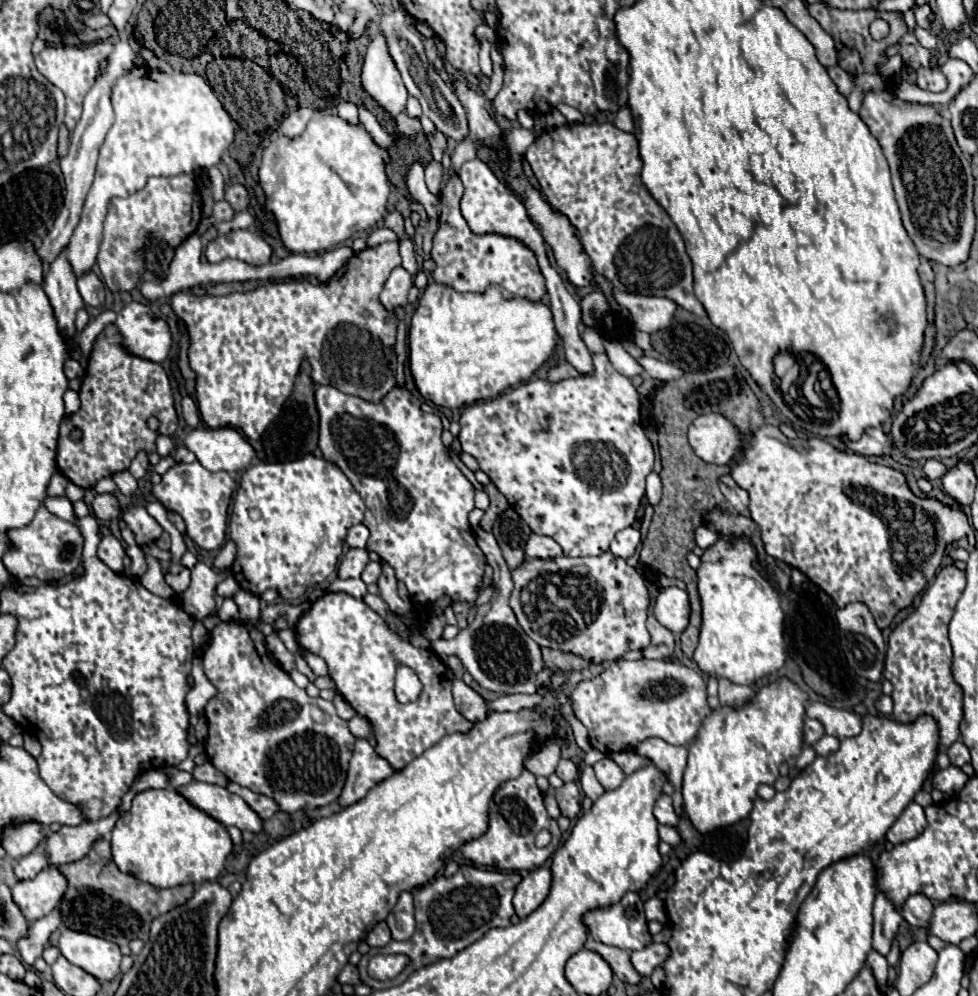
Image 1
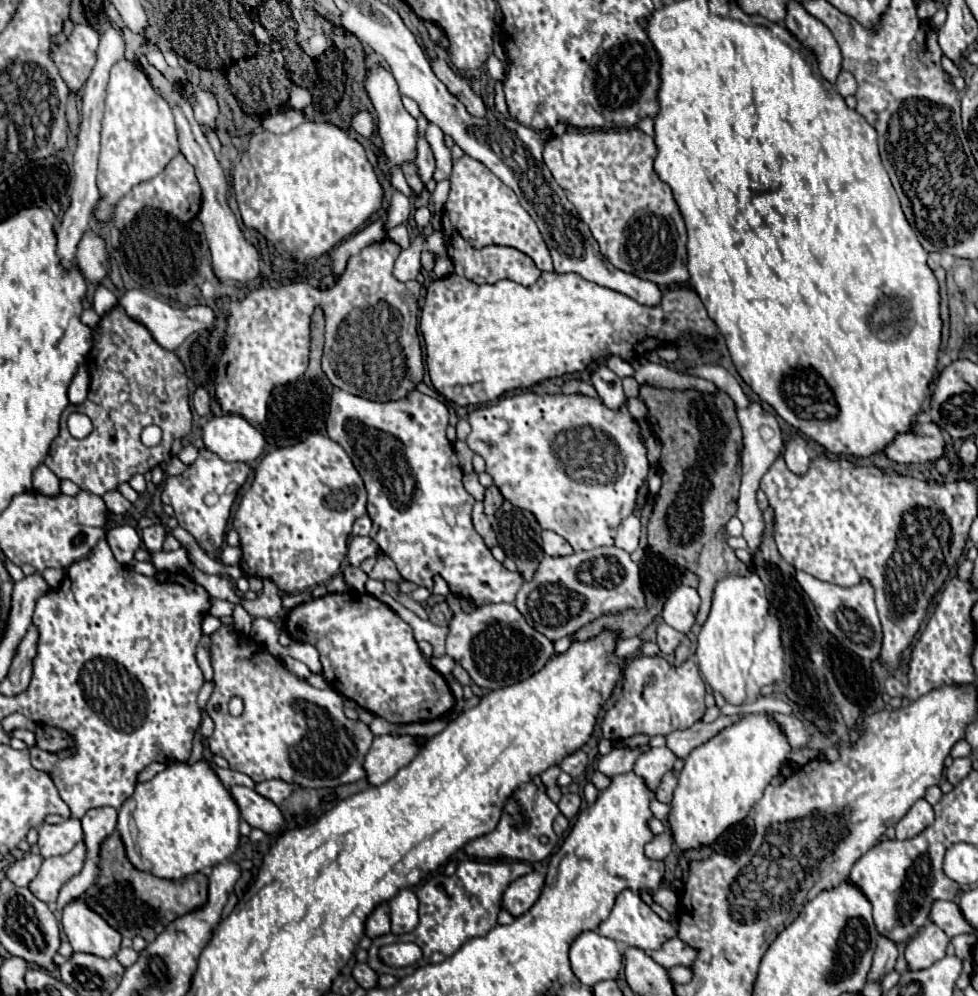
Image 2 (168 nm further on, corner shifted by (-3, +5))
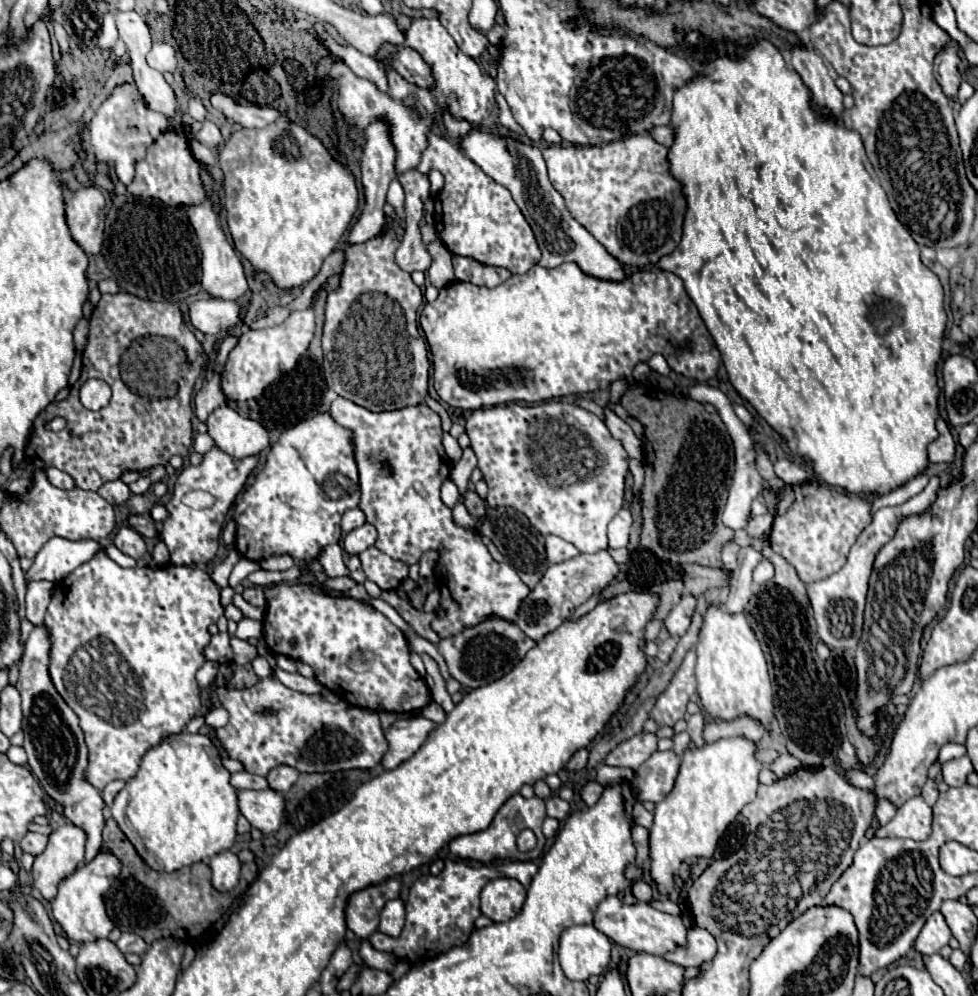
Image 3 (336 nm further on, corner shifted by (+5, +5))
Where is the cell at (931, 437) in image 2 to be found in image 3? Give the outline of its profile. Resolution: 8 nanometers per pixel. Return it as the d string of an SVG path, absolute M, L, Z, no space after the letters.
M943 419L937 421L939 437L929 445L931 463L951 463L955 459L955 439L951 435L951 425Z

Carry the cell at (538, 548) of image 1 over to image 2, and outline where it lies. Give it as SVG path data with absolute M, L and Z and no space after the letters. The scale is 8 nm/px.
M543 531L541 537L543 537L543 551L545 551L547 555L551 555L551 557L561 557L561 555L571 555L571 553L573 553L571 545L569 545L563 537L559 537L557 533L553 533L553 531Z

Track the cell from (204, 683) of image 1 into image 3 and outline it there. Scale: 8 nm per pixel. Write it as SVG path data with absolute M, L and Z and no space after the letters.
M217 633L211 637L211 643L205 649L205 659L209 661L231 661L233 659L233 649L229 645L229 635L227 633Z

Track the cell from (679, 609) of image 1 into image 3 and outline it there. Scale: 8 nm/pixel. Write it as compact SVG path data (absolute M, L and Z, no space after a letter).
M683 597L683 601L679 601L679 605L669 613L669 617L665 619L665 627L673 637L685 635L685 631L691 625L695 605L697 605L695 597Z

